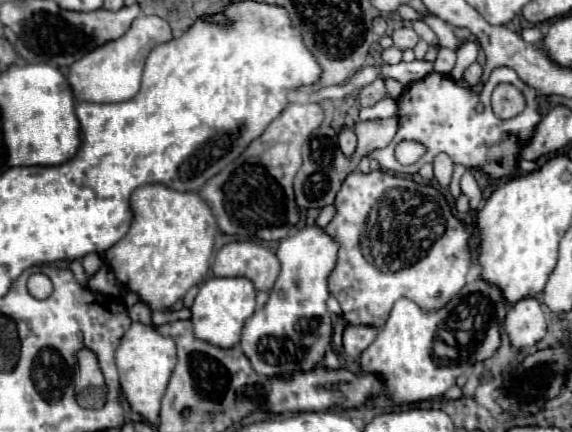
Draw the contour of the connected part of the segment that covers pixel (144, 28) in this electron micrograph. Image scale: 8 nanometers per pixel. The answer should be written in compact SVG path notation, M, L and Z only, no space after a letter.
M140 16L134 20L130 32L126 36L104 44L102 48L92 50L90 54L82 56L82 60L74 62L68 72L68 84L72 88L72 94L76 100L82 102L126 102L136 96L140 90L140 76L142 76L142 64L152 48L158 44L170 42L172 30L170 24L164 18L158 16Z

